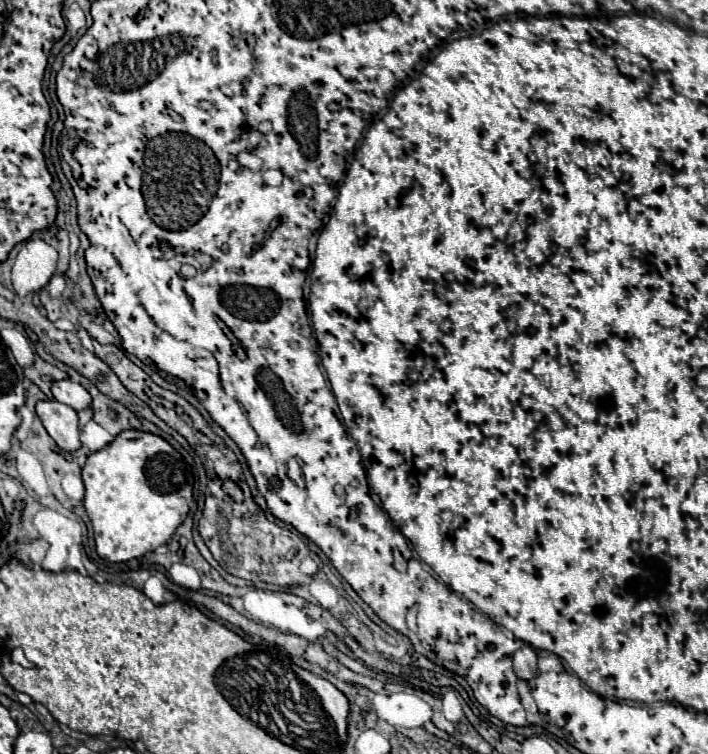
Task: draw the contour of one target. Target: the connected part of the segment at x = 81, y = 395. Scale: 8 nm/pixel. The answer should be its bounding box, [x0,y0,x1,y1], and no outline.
[51,378,91,410]

